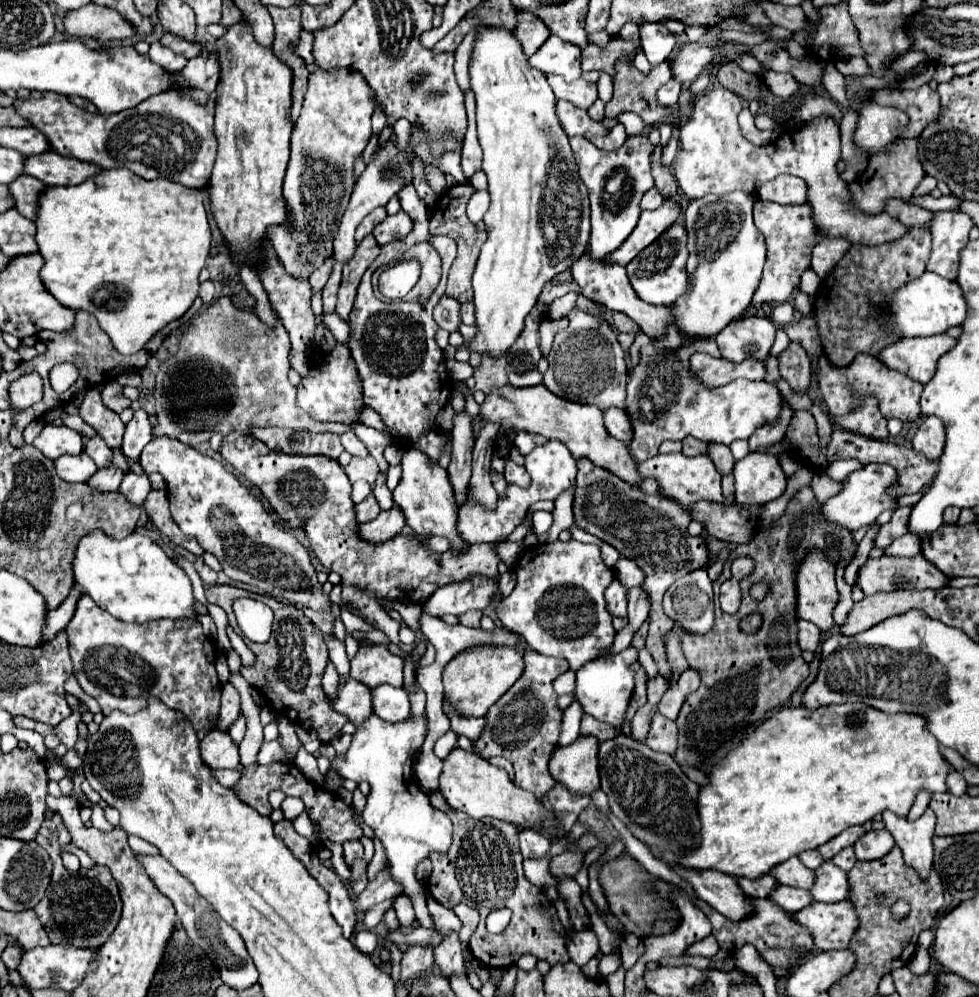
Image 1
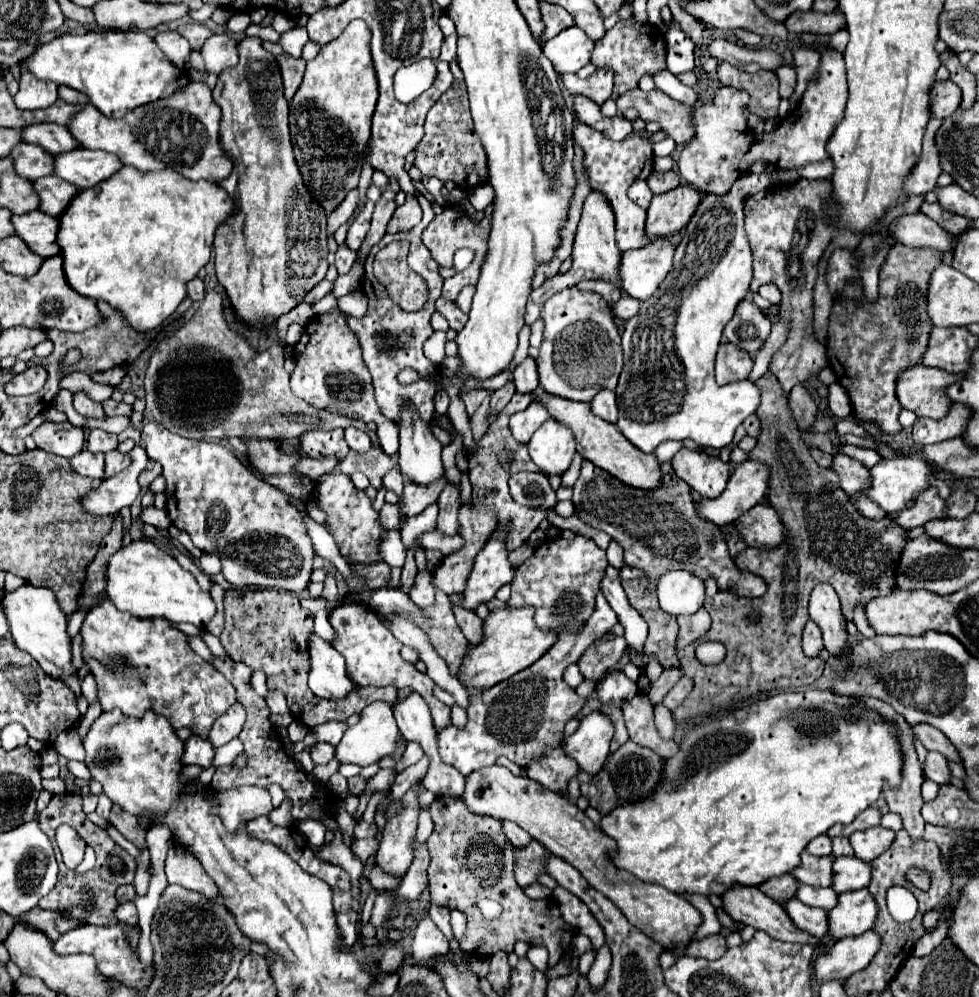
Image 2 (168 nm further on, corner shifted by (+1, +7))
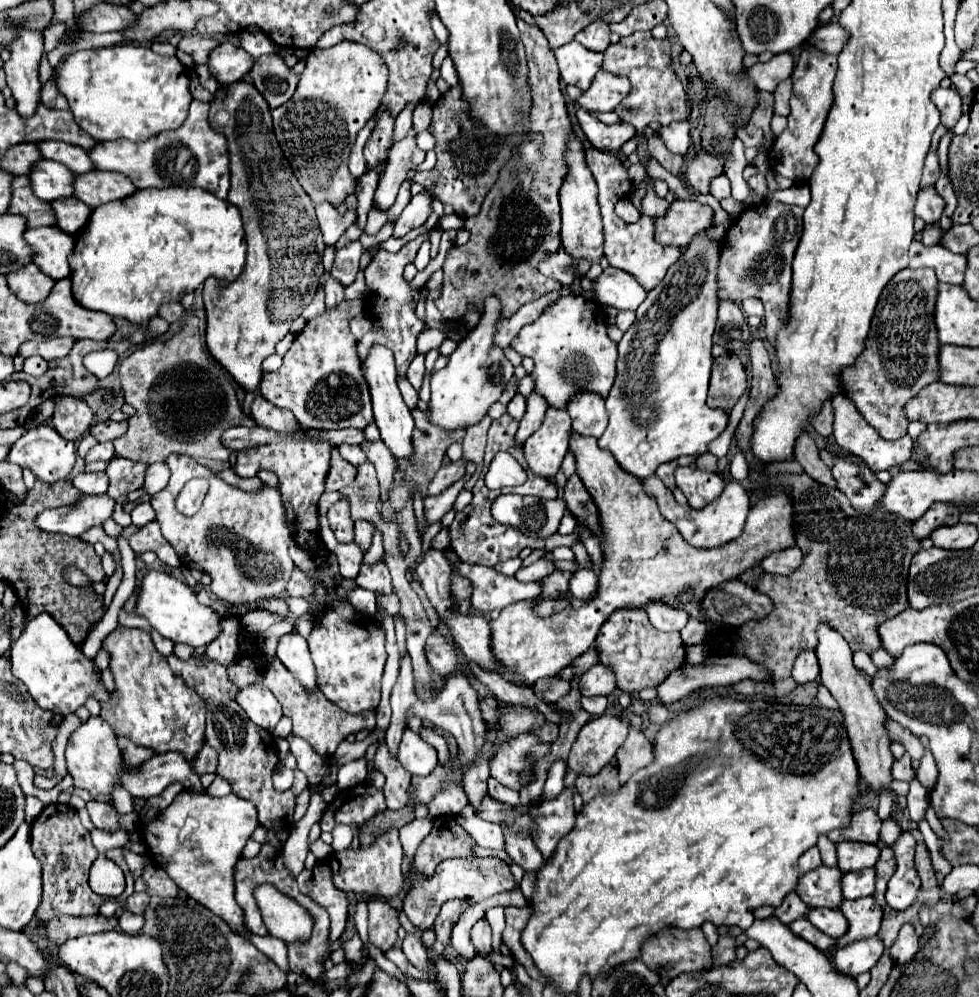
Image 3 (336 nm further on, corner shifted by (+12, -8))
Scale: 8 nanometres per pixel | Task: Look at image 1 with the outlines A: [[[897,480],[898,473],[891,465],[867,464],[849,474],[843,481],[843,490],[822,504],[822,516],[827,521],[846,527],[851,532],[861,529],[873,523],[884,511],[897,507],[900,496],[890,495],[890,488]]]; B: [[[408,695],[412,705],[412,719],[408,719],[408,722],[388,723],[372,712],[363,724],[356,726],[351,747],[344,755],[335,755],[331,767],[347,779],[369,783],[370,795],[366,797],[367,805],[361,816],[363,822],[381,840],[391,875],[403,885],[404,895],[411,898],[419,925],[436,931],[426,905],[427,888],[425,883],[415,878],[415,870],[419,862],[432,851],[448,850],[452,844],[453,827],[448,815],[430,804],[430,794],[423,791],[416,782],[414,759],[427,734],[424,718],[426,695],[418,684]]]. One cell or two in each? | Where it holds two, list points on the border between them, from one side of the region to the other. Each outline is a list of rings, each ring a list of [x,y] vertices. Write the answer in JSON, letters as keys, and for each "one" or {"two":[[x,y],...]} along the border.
{"A":"one","B":"one"}

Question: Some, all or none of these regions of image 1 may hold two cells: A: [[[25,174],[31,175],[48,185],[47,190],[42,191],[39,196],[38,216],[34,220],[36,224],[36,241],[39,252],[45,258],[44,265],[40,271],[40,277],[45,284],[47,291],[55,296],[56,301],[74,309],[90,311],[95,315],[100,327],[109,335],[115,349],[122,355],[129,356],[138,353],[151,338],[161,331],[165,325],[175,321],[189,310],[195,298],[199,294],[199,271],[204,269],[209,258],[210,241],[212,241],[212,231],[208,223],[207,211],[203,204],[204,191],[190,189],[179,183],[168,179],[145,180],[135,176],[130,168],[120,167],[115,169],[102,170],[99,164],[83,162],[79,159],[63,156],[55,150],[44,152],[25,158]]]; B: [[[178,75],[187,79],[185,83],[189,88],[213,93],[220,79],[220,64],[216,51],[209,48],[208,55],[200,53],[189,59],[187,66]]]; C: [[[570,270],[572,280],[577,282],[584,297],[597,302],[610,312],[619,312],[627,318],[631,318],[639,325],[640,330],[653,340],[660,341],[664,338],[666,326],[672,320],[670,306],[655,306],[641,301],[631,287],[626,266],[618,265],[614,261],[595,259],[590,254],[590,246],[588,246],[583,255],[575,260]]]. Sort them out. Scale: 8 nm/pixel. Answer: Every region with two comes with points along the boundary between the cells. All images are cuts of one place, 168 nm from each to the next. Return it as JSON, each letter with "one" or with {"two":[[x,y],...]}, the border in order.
{"A":{"two":[[101,171],[78,185],[48,186]]},"B":"one","C":"one"}

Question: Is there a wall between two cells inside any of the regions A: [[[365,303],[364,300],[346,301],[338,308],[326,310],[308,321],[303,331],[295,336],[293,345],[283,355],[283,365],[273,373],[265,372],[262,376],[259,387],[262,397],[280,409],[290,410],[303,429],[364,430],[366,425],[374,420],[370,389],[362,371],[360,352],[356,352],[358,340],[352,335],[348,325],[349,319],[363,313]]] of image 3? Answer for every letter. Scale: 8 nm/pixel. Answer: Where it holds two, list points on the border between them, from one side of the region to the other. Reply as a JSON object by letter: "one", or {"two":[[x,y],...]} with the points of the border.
{"A":"one"}

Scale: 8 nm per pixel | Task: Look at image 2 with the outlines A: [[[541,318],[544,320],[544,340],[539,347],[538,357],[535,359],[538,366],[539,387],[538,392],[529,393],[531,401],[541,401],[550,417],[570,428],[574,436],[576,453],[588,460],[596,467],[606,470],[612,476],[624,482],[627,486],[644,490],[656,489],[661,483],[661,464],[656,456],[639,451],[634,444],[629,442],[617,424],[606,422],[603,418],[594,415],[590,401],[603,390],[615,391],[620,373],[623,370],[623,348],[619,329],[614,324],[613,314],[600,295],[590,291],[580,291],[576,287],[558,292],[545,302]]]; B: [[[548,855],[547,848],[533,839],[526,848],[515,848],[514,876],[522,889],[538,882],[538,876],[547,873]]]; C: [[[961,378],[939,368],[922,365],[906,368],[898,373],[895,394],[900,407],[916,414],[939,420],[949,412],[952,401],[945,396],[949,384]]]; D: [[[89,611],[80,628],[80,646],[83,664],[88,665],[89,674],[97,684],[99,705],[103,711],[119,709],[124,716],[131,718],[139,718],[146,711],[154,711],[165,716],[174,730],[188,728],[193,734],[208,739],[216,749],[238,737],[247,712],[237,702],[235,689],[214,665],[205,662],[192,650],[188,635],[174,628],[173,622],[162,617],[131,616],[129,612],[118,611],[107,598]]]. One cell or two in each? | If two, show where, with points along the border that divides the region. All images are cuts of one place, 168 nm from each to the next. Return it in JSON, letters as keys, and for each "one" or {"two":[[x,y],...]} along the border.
{"A":{"two":[[540,390],[564,397],[588,403]]},"B":"one","C":"one","D":{"two":[[236,702],[232,703],[213,722],[207,738]]}}

